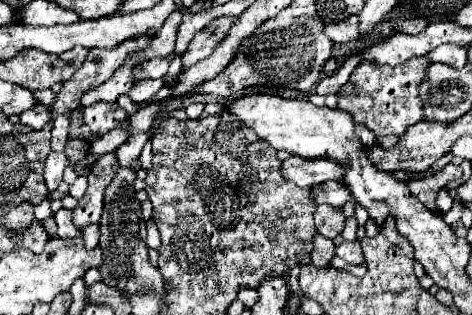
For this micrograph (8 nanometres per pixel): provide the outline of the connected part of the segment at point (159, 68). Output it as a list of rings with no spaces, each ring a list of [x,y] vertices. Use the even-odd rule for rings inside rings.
[[[151,58],[143,64],[139,64],[137,68],[145,68],[145,76],[151,78],[163,78],[169,72],[169,62],[165,58]]]

